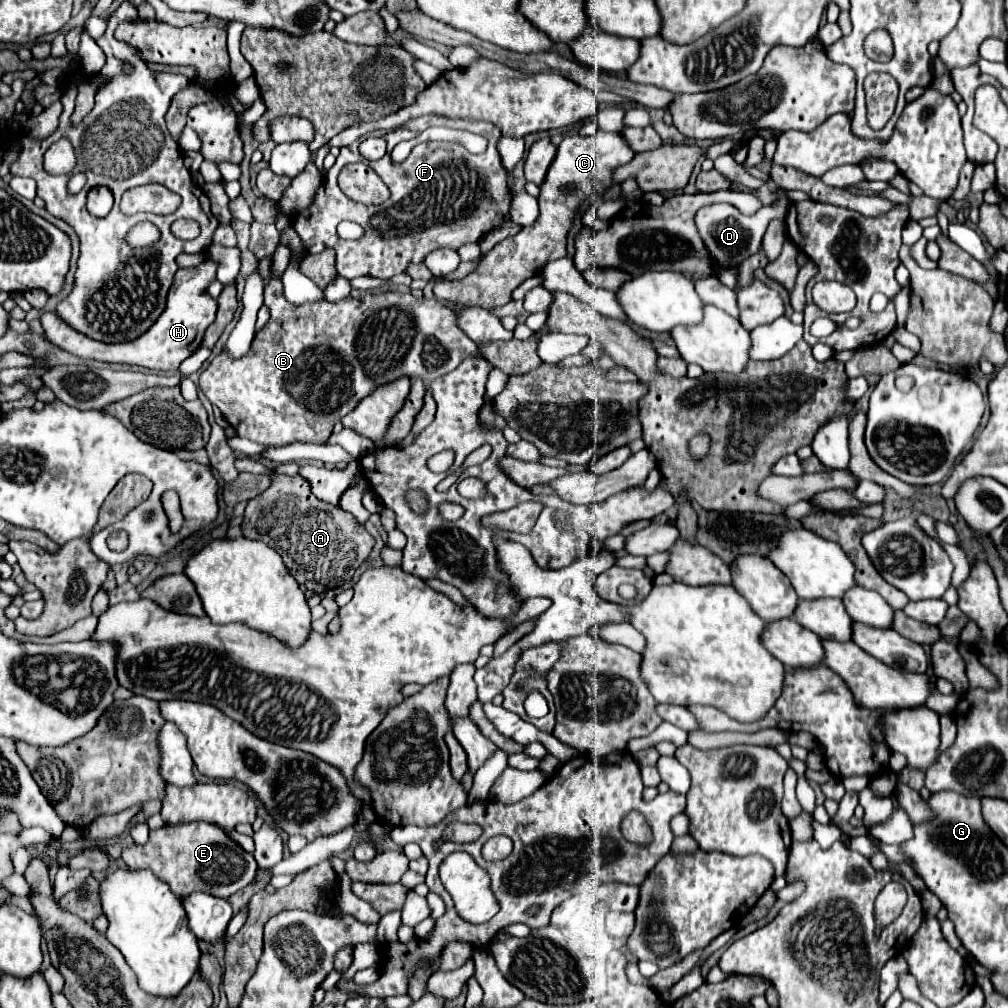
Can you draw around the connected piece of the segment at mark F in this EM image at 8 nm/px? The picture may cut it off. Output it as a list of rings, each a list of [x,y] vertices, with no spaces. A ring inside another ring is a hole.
[[[420,116],[412,118],[406,124],[390,130],[390,132],[368,132],[358,142],[344,146],[342,154],[336,158],[336,164],[326,172],[326,180],[322,178],[314,202],[310,208],[302,210],[298,216],[302,220],[292,220],[292,228],[302,240],[306,252],[318,254],[324,248],[332,248],[336,252],[336,270],[338,276],[348,280],[358,276],[372,278],[392,278],[410,262],[422,262],[424,256],[436,248],[452,248],[458,250],[466,242],[476,242],[486,232],[498,228],[502,222],[510,218],[510,190],[508,190],[508,174],[500,162],[500,154],[496,150],[496,142],[500,140],[500,130],[492,122],[482,120],[462,120],[462,118],[442,118],[442,116]],[[430,126],[448,126],[456,130],[466,130],[472,134],[480,134],[488,140],[488,148],[482,154],[470,154],[458,142],[438,142],[438,144],[418,144],[412,148],[410,156],[404,160],[404,166],[392,164],[392,148],[402,140],[412,140],[420,132]],[[370,136],[382,136],[388,142],[388,152],[384,158],[366,162],[376,174],[388,184],[392,196],[388,202],[380,206],[366,206],[342,196],[338,188],[338,172],[350,164],[360,162],[358,146]],[[342,220],[356,222],[364,228],[364,236],[358,240],[342,240],[336,234],[336,226]]]

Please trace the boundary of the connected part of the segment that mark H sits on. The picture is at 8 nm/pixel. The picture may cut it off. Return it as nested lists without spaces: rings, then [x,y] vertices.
[[[210,260],[202,262],[196,268],[180,268],[174,276],[174,282],[168,292],[166,308],[160,314],[158,322],[154,322],[154,326],[150,326],[146,334],[142,334],[140,338],[134,338],[134,342],[116,342],[116,344],[94,342],[92,338],[86,338],[86,334],[62,322],[62,318],[58,318],[56,312],[44,312],[40,318],[44,336],[54,346],[78,358],[116,362],[116,364],[136,364],[136,366],[144,366],[150,370],[162,370],[162,372],[178,370],[182,360],[186,360],[190,354],[194,354],[200,348],[202,336],[216,316],[216,300],[206,292],[206,286],[210,284],[210,280],[214,280],[214,276],[216,276],[216,266]]]

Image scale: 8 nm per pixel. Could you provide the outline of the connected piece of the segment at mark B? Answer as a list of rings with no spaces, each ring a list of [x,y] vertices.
[[[270,268],[270,282],[264,290],[264,304],[268,306],[270,310],[270,318],[268,322],[254,334],[254,340],[250,344],[250,350],[238,358],[238,360],[232,360],[232,358],[226,358],[226,350],[222,350],[212,362],[210,366],[200,374],[200,388],[202,392],[206,394],[206,398],[210,400],[212,406],[220,408],[220,412],[224,414],[224,418],[228,420],[228,424],[236,430],[236,434],[240,438],[248,438],[252,442],[258,442],[258,444],[264,444],[264,446],[284,446],[284,444],[292,444],[296,440],[302,440],[302,442],[308,442],[308,444],[320,444],[324,442],[330,434],[332,434],[332,428],[338,420],[342,420],[348,412],[354,410],[354,406],[366,396],[370,394],[374,388],[386,384],[386,382],[392,382],[396,378],[402,378],[402,376],[410,376],[410,378],[422,378],[424,382],[430,382],[430,380],[436,380],[444,374],[448,374],[450,370],[454,370],[464,358],[484,358],[482,350],[456,326],[456,314],[454,310],[450,310],[446,304],[438,302],[438,300],[428,300],[428,298],[414,298],[412,294],[408,292],[400,292],[400,290],[388,290],[388,292],[370,292],[362,298],[344,298],[342,302],[326,302],[326,300],[320,300],[320,302],[308,302],[308,304],[302,304],[302,306],[294,306],[290,304],[286,298],[284,298],[284,292],[282,292],[282,280],[274,276],[274,270]]]

